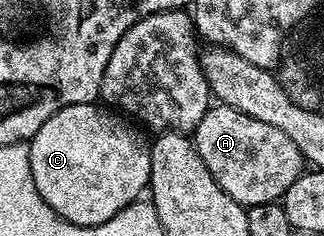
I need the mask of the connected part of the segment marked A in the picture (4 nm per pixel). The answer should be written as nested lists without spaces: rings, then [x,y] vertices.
[[[217,103],[209,107],[208,112],[198,122],[194,131],[196,152],[206,164],[206,170],[234,198],[234,202],[245,206],[253,204],[275,204],[284,195],[284,191],[293,184],[305,171],[306,161],[298,146],[294,144],[289,135],[282,134],[282,130],[270,126],[270,122],[258,122],[258,118],[250,118],[250,114],[242,114],[224,104]]]

